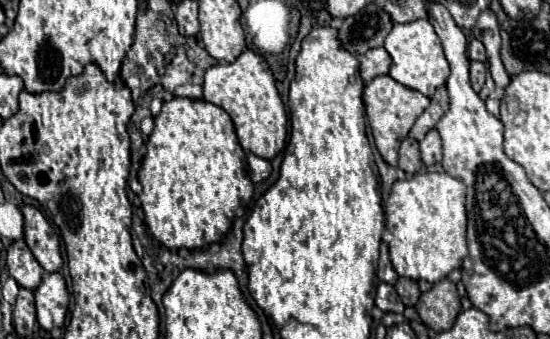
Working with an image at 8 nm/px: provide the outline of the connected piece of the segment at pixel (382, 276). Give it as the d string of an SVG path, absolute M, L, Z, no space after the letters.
M386 243L380 245L378 279L380 279L380 281L386 281L386 283L390 283L390 285L394 285L396 279L398 279L398 273L394 271L394 267L392 267L392 263L390 263L390 255L388 255L388 245L386 245Z

